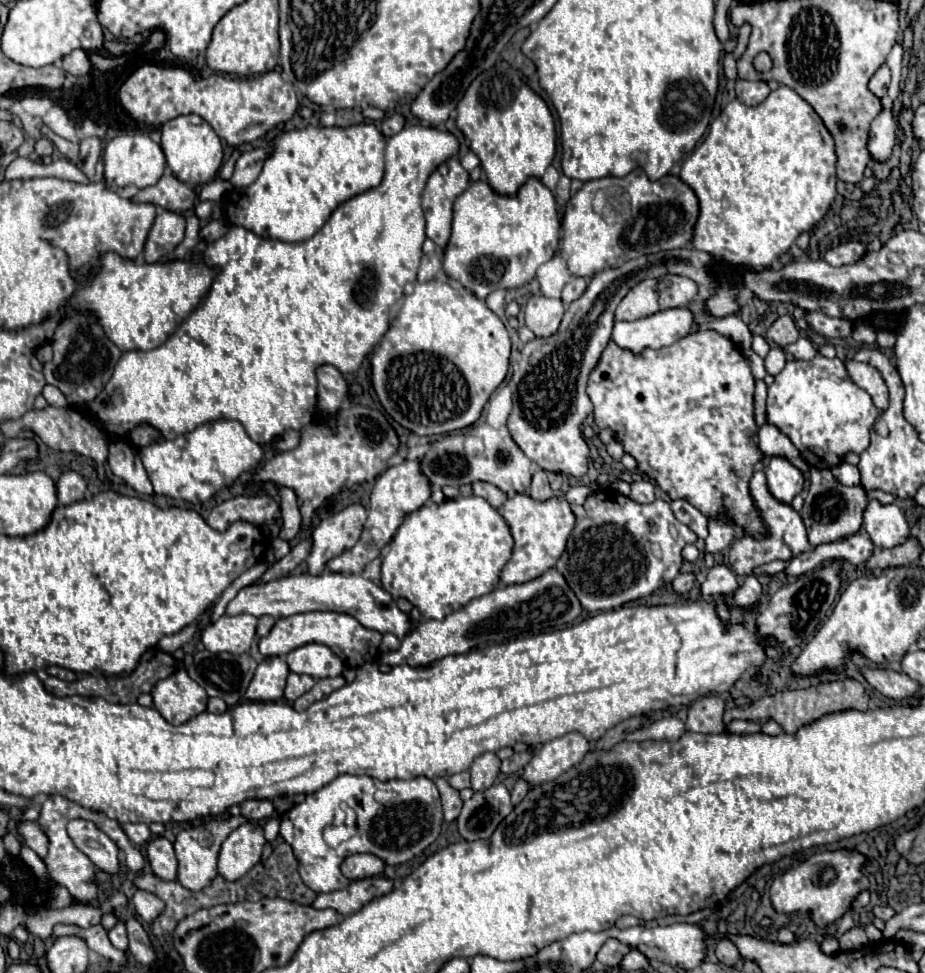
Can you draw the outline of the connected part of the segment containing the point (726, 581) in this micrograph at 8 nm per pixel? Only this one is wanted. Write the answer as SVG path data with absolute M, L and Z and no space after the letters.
M714 566L706 580L702 582L700 586L700 592L704 598L710 598L710 596L718 596L718 594L734 594L738 590L738 582L736 582L736 576L734 572L728 568L728 566Z

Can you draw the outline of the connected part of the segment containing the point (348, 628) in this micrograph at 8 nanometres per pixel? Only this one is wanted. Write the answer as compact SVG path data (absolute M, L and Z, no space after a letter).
M302 612L288 618L278 618L274 628L268 636L260 638L260 652L264 656L284 656L294 648L300 648L310 642L318 642L328 646L336 656L350 668L358 668L366 662L378 660L378 648L380 648L382 634L376 630L364 628L354 616L350 614L338 614L338 612Z

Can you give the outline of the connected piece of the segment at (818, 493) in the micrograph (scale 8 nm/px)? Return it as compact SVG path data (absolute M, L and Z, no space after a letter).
M812 468L810 470L812 480L810 480L810 490L806 494L804 506L802 506L802 520L808 530L808 542L812 546L824 544L824 542L834 542L844 536L856 534L862 526L862 514L868 504L868 496L862 486L842 486L828 468Z

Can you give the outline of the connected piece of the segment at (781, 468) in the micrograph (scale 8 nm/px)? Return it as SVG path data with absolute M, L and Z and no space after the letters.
M782 456L770 458L764 474L768 478L768 488L772 496L784 504L790 504L792 498L802 492L804 476L796 466L790 464L788 458L782 458Z

